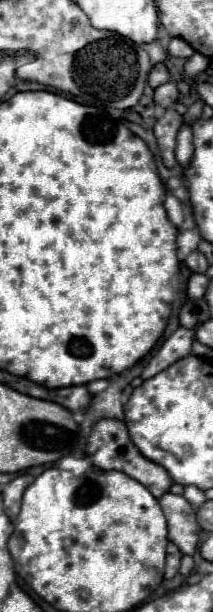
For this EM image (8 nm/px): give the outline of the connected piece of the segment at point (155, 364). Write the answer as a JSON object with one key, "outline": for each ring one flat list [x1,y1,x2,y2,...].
{"outline":[[179,327,163,345,161,349,153,355,153,359,149,361,149,365,143,369,141,379,149,379,155,377,157,373,161,373,163,369,167,369,169,365,173,365,175,361,179,361,181,357,191,353,191,343,193,343,195,335,191,329]]}

